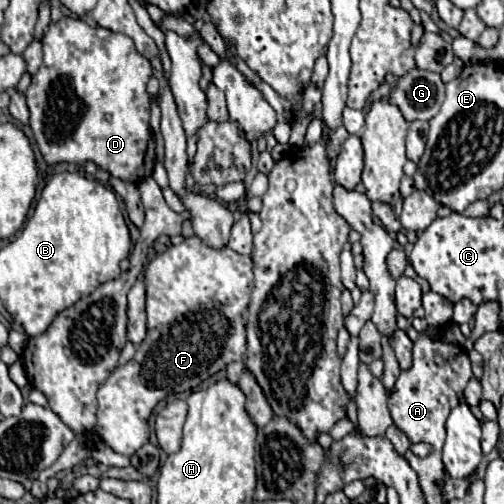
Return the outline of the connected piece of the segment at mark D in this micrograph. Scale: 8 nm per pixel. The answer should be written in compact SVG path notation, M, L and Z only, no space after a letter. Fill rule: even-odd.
M63 16L57 24L51 24L43 38L43 64L31 78L31 86L25 94L29 126L43 160L47 164L95 162L113 178L133 184L149 178L157 162L149 126L149 94L145 90L151 74L149 60L135 50L131 38L125 34L111 32L101 26L93 28L83 20L73 20L69 16Z

